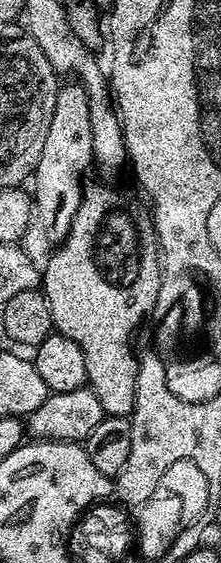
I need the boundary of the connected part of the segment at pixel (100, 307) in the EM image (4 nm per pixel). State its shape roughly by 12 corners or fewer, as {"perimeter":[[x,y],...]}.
{"perimeter":[[84,185],[41,270],[54,333],[104,415],[132,412],[131,350],[159,299],[152,215]]}

